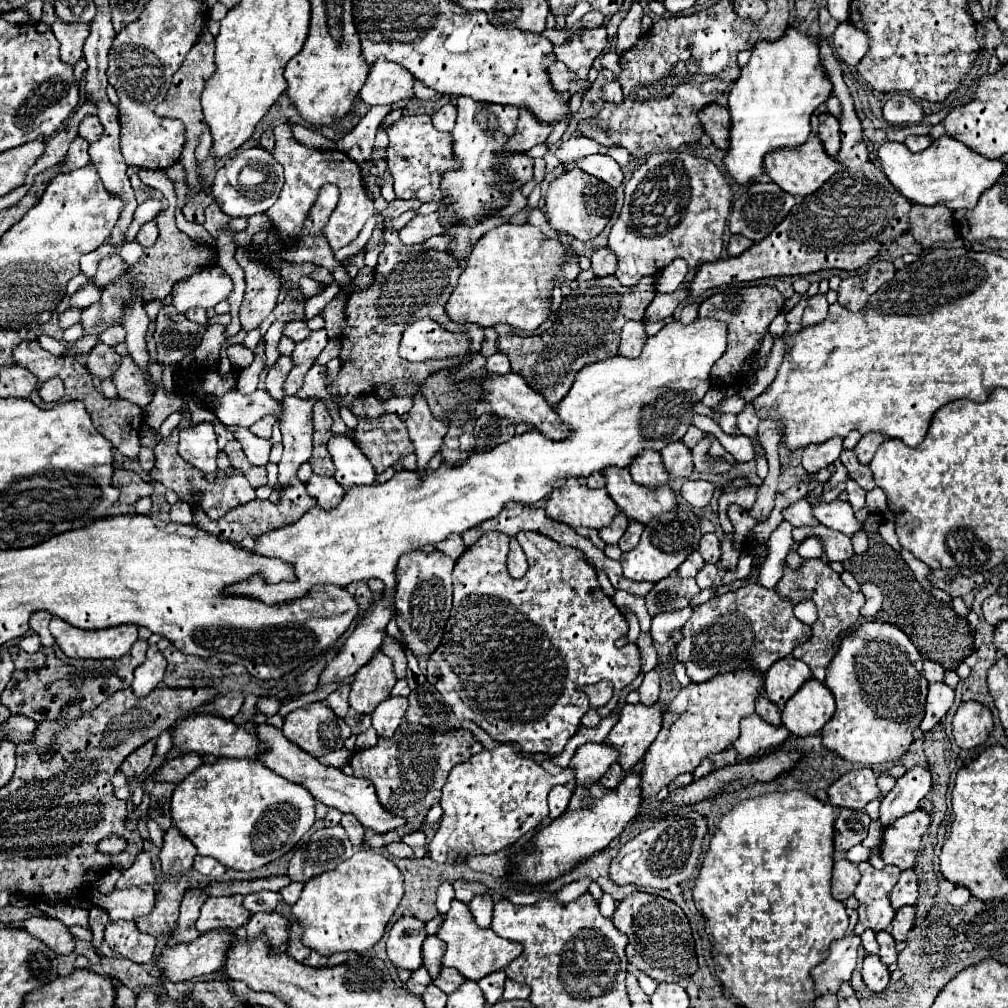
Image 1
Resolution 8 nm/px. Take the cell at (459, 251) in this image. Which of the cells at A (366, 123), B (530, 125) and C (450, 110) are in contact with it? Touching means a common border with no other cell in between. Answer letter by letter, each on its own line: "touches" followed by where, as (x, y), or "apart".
A: apart
B: touches (514, 129)
C: touches (456, 115)

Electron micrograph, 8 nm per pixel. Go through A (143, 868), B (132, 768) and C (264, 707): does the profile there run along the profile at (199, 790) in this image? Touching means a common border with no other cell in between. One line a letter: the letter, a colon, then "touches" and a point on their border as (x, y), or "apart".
A: apart
B: apart
C: apart

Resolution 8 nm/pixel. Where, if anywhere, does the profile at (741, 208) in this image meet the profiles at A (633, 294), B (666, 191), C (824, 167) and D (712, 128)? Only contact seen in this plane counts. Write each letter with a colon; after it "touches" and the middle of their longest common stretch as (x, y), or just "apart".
A: apart
B: touches (729, 211)
C: touches (782, 189)
D: apart

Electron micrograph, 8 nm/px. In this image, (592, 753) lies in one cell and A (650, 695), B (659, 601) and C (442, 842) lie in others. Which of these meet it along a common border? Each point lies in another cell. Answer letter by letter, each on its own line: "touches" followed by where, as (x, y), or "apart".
A: apart
B: apart
C: touches (573, 773)

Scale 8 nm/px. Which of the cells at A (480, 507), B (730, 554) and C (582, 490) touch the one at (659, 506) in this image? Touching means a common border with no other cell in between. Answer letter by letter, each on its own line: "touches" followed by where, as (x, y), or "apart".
A: touches (615, 466)
B: apart
C: touches (612, 499)

